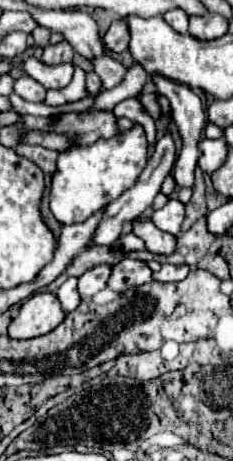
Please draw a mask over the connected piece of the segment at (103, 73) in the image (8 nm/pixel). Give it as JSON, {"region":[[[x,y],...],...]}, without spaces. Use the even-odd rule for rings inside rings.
{"region":[[[110,55],[94,57],[94,59],[90,59],[90,63],[92,63],[94,73],[102,79],[102,91],[116,87],[122,81],[124,71],[126,71],[124,65],[118,63],[118,61],[114,61]]]}

